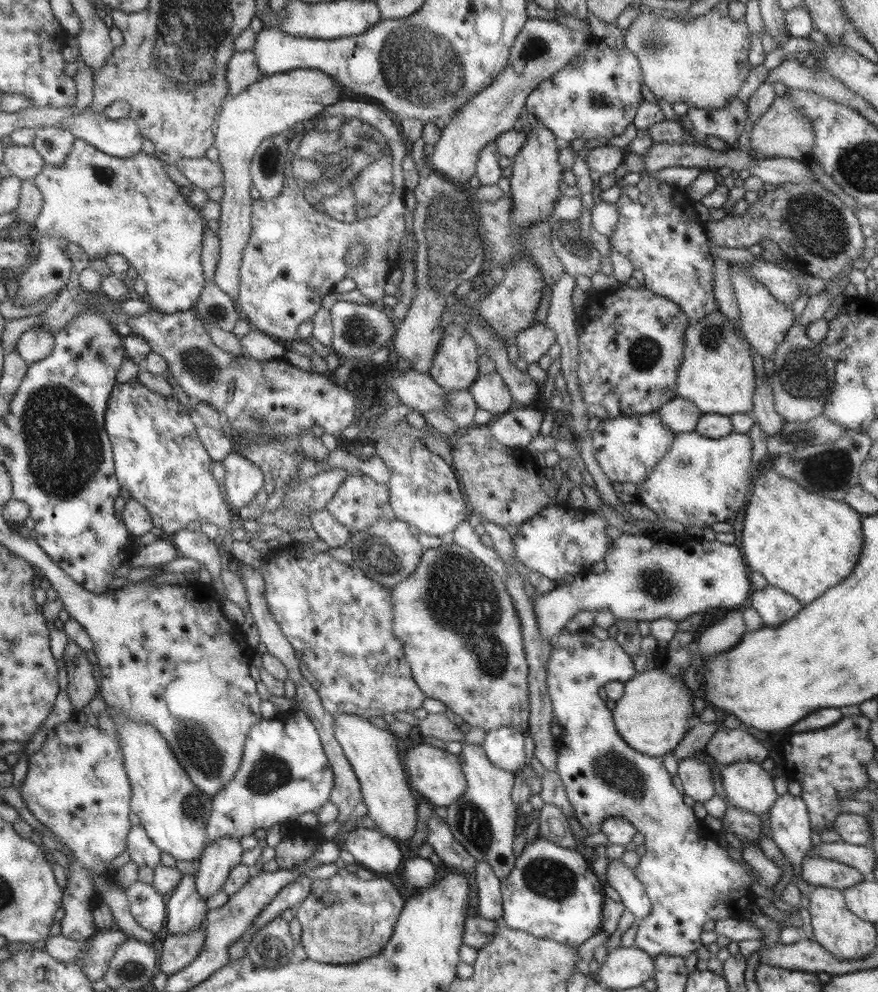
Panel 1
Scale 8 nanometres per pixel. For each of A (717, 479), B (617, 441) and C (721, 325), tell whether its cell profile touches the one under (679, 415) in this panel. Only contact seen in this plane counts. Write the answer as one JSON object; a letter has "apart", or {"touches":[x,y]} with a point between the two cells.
{"A":{"touches":[684,431]},"B":{"touches":[663,423]},"C":{"touches":[690,401]}}

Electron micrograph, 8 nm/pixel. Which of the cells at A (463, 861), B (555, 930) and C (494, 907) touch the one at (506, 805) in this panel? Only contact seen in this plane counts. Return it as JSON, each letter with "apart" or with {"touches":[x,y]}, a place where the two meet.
{"A":{"touches":[459,842]},"B":{"touches":[509,870]},"C":{"touches":[490,868]}}

